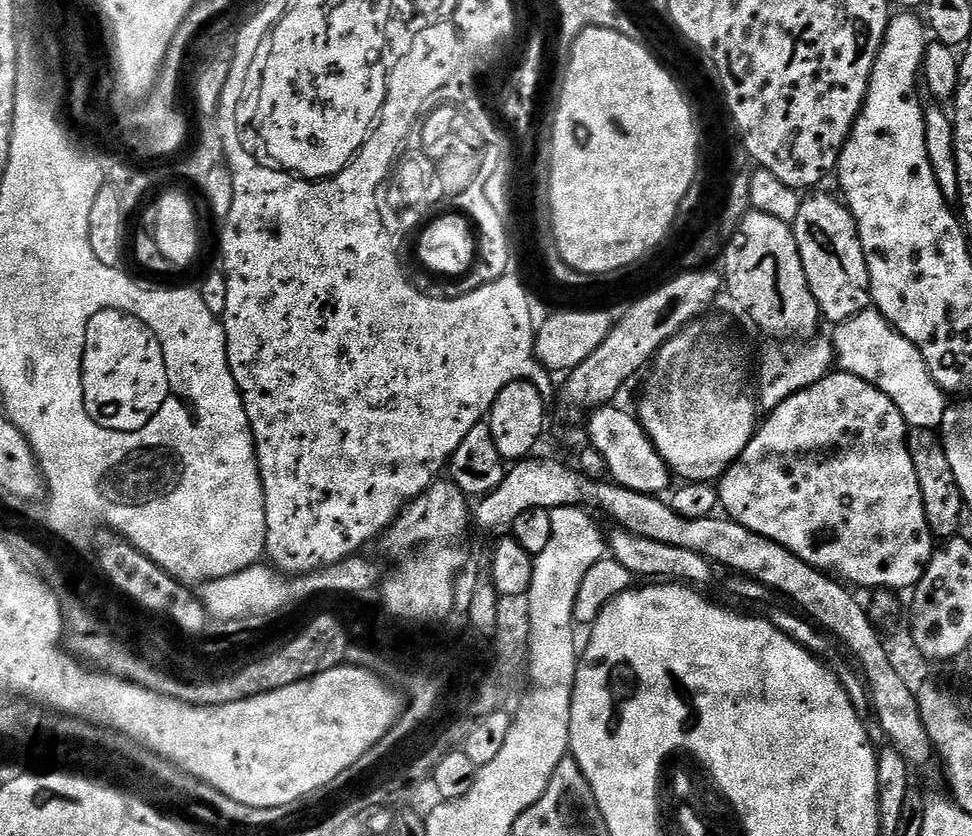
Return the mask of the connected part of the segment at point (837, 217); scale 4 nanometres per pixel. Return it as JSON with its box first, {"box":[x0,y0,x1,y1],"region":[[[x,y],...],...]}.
{"box":[791,191,873,326],"region":[[[813,191],[801,199],[798,218],[791,226],[798,242],[802,270],[806,270],[810,294],[814,294],[814,302],[818,302],[821,317],[835,326],[845,324],[850,318],[873,307],[872,283],[852,211],[835,195],[832,197],[824,191]]]}

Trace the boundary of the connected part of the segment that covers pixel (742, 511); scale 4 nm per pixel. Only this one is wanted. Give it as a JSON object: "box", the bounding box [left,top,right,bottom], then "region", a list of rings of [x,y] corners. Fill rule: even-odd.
{"box":[718,370,934,590],"region":[[[833,370],[814,386],[786,398],[786,402],[782,402],[782,406],[767,413],[766,419],[768,421],[765,424],[763,421],[757,427],[746,450],[742,450],[740,457],[724,471],[724,475],[718,481],[719,507],[722,509],[723,515],[729,520],[746,526],[746,530],[754,530],[754,534],[762,534],[762,538],[770,538],[774,542],[778,542],[778,546],[786,546],[786,550],[798,554],[798,558],[802,558],[810,566],[819,568],[821,572],[835,574],[841,581],[847,582],[849,585],[857,584],[860,588],[872,588],[871,590],[915,589],[926,566],[932,560],[934,537],[926,522],[922,490],[918,486],[918,473],[914,471],[914,462],[910,458],[908,449],[910,429],[905,424],[898,406],[894,406],[894,402],[890,402],[890,398],[886,398],[886,394],[882,394],[882,390],[870,386],[870,382],[849,372]]]}

